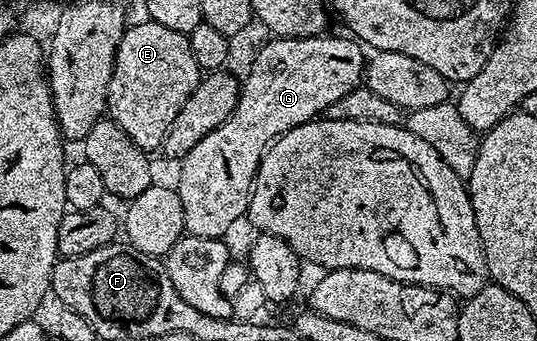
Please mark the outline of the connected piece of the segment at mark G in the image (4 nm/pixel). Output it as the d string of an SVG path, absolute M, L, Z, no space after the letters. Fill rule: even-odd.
M352 36L329 37L277 37L269 39L265 46L253 57L249 74L241 81L241 94L235 111L215 131L211 131L185 157L180 158L181 174L175 188L183 203L185 233L190 237L224 238L225 232L244 218L249 211L249 196L253 194L253 180L266 151L287 131L308 121L320 118L344 97L362 88L367 64L367 53Z

